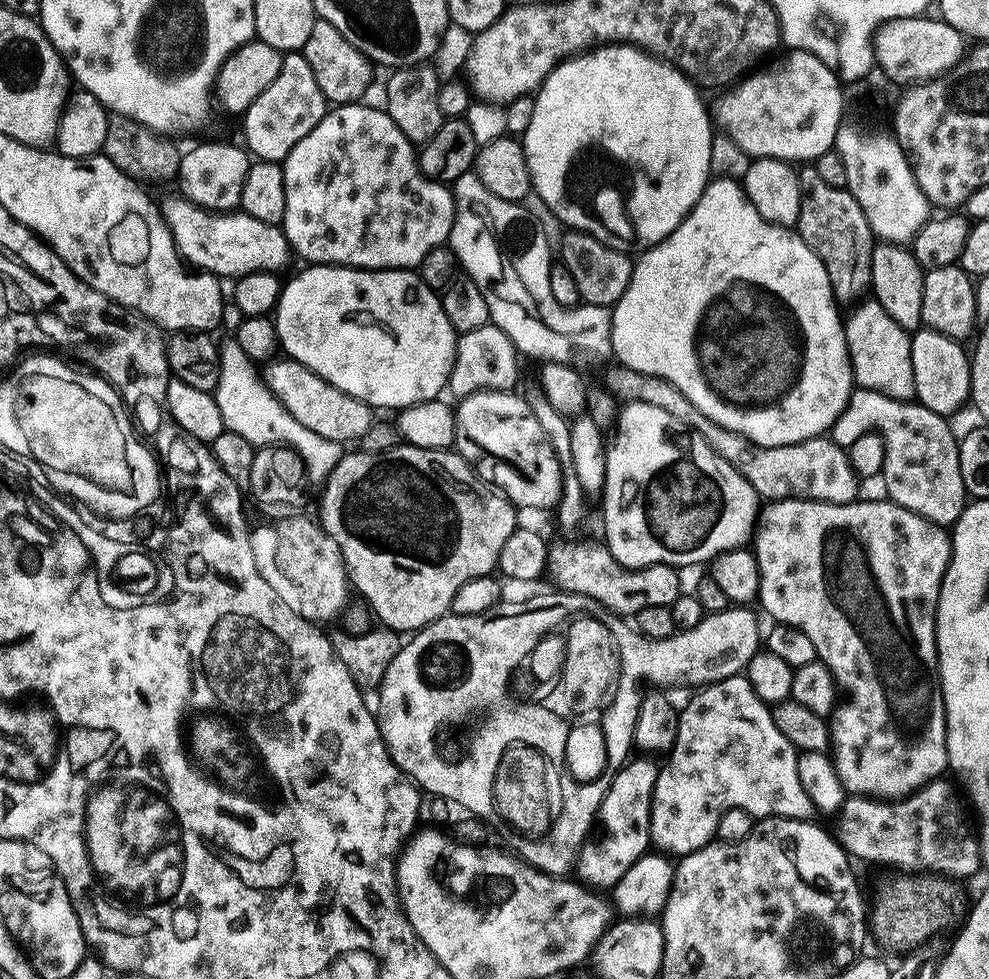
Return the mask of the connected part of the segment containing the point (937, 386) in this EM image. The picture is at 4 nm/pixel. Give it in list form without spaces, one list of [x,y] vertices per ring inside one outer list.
[[[921,327],[919,331],[912,336],[912,365],[914,366],[914,386],[916,387],[915,399],[922,406],[926,406],[930,410],[934,410],[939,416],[949,417],[952,412],[961,407],[961,405],[969,403],[970,393],[972,390],[972,369],[970,367],[969,361],[966,359],[966,352],[964,356],[964,347],[965,345],[958,340],[951,340],[950,338],[946,338],[942,334],[938,334],[933,330],[933,328],[925,328]]]

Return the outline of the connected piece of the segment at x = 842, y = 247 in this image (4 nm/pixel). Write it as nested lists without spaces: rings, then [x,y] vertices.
[[[815,166],[801,167],[796,177],[800,187],[800,209],[794,228],[806,242],[806,246],[810,246],[814,254],[818,254],[822,266],[826,266],[832,295],[837,301],[844,302],[859,292],[867,293],[872,282],[870,254],[874,233],[866,222],[866,214],[862,214],[862,206],[858,206],[847,188],[828,185],[818,176]]]

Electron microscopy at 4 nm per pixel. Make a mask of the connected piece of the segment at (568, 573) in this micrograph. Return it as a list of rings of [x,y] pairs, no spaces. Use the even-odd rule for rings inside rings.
[[[603,543],[588,544],[586,546],[574,546],[572,544],[552,544],[548,549],[547,571],[552,572],[556,579],[555,587],[565,592],[574,592],[577,596],[588,596],[597,605],[609,608],[609,613],[625,618],[635,617],[638,610],[644,610],[646,606],[671,606],[677,598],[682,595],[680,588],[680,576],[671,564],[655,564],[649,568],[638,568],[635,570],[625,569],[617,563],[610,554],[610,550]]]

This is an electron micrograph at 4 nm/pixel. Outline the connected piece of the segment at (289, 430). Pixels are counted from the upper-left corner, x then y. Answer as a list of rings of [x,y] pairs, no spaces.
[[[228,338],[228,341],[220,344],[222,374],[214,395],[225,429],[240,432],[246,442],[257,446],[287,445],[301,456],[307,479],[311,483],[313,480],[316,486],[323,485],[334,466],[338,466],[342,455],[341,441],[322,438],[314,434],[314,430],[306,430],[306,426],[302,426],[302,422],[298,422],[298,418],[294,418],[294,414],[290,414],[286,406],[282,406],[282,402],[278,402],[276,396],[265,387],[257,373],[255,376],[253,362],[242,346],[238,346],[235,338]]]

